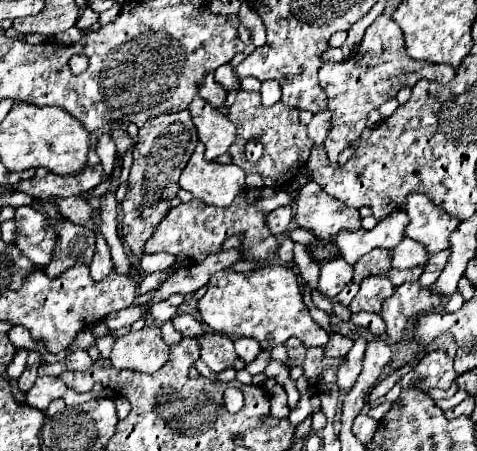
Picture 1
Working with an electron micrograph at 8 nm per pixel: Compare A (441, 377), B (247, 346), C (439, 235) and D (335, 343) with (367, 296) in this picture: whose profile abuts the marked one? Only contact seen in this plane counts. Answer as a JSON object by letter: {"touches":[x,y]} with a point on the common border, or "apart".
{"A":"apart","B":"apart","C":"apart","D":"apart"}

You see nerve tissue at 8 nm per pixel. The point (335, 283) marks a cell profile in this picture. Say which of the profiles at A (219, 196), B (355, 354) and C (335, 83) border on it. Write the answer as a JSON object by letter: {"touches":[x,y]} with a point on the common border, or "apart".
{"A":"apart","B":"apart","C":"apart"}

